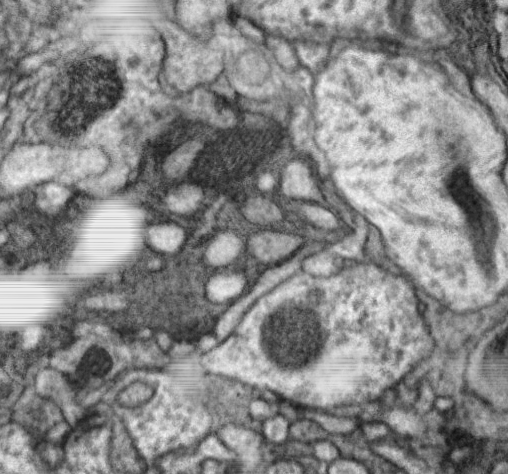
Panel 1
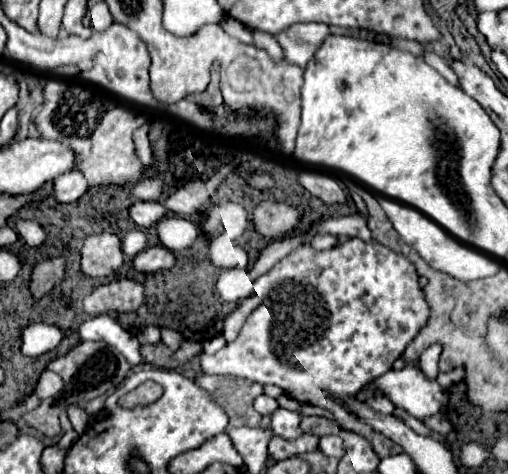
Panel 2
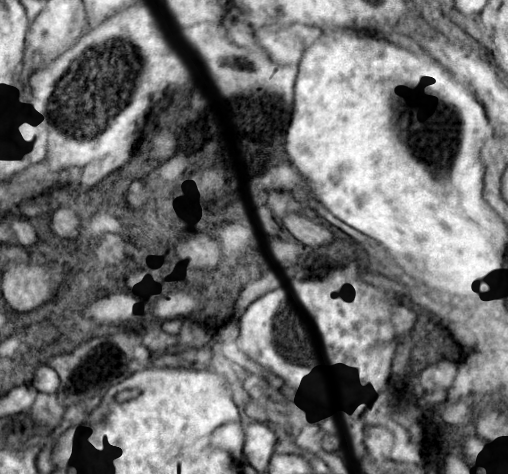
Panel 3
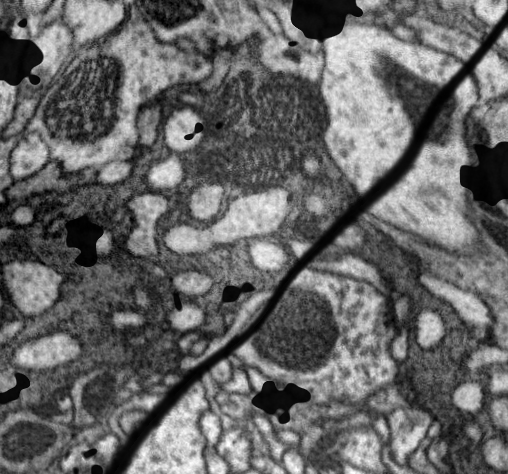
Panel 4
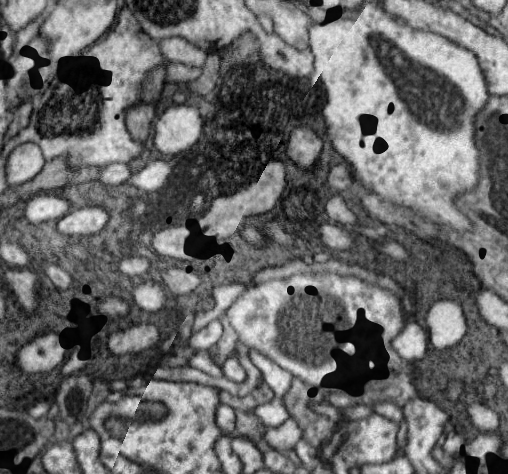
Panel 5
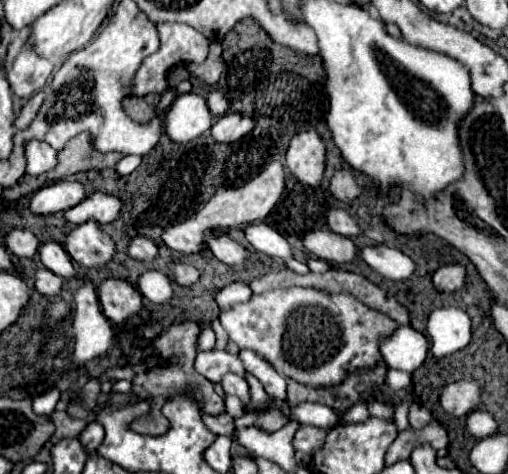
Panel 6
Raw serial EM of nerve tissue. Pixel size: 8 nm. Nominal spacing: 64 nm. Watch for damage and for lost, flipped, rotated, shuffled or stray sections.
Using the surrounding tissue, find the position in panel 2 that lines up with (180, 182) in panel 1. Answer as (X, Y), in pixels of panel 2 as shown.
(191, 176)

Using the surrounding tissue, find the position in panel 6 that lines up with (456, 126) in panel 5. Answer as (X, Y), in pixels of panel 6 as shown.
(452, 135)

